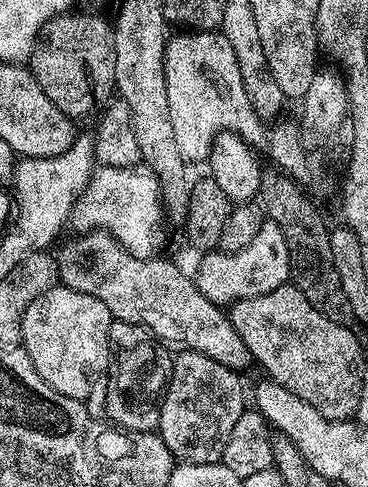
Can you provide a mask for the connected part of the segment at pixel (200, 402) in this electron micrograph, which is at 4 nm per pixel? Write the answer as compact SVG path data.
M181 351L173 357L173 373L169 376L169 383L165 387L165 395L161 399L161 414L159 415L159 423L157 429L159 436L163 439L163 443L167 443L167 447L173 452L174 458L180 459L182 462L190 461L196 465L215 465L224 458L225 448L227 447L227 439L231 439L231 430L235 428L235 423L239 423L239 415L243 415L247 408L247 389L241 386L238 370L228 369L223 363L219 363L215 359L211 359L202 353L190 353Z

